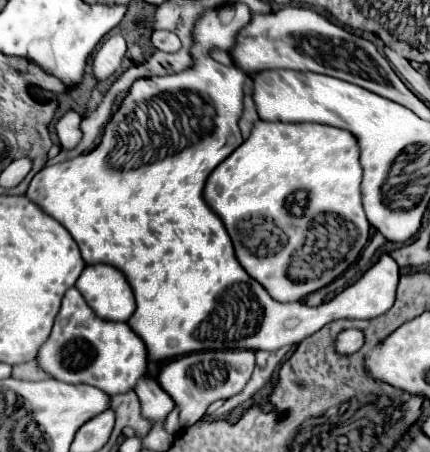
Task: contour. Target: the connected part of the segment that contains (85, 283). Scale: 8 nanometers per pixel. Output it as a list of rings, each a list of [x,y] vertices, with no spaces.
[[[87,265],[75,287],[87,305],[103,319],[127,321],[135,311],[133,291],[125,275],[113,265]]]

